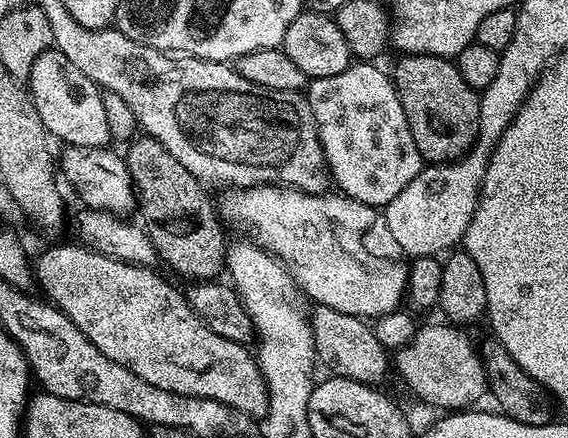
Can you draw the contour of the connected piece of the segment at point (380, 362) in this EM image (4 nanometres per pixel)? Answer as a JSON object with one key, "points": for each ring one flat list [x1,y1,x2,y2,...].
{"points":[[315,305,312,310,312,325,314,328,314,353,317,361,327,366,331,375,339,378,351,378,367,384,382,384,386,378,386,369,391,369,392,362,388,357,386,347,376,340,374,330,363,319,336,312,336,308]]}

